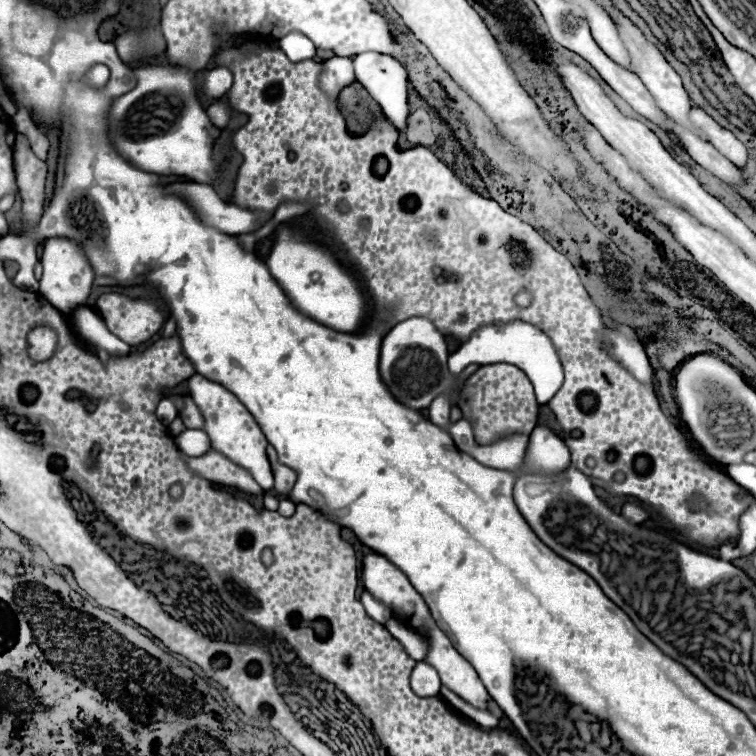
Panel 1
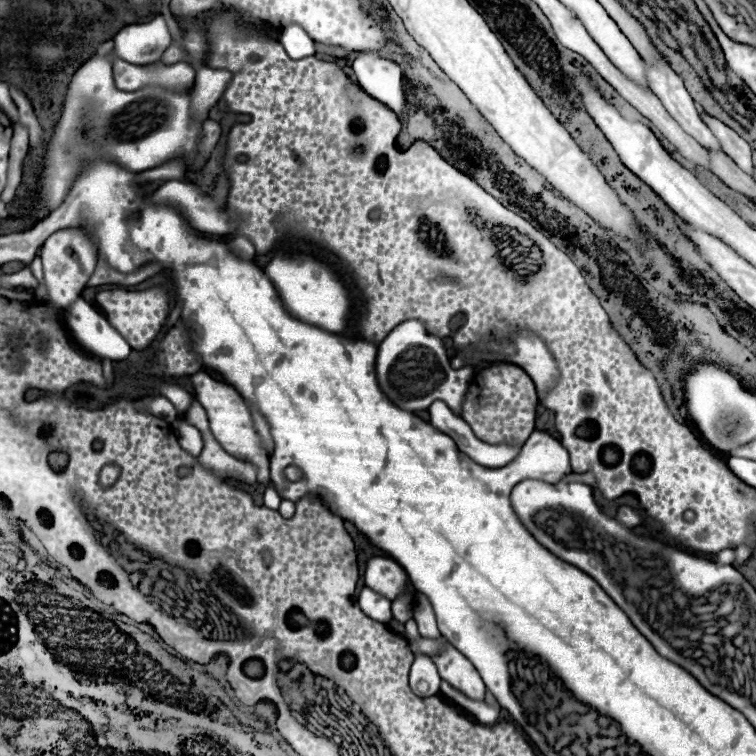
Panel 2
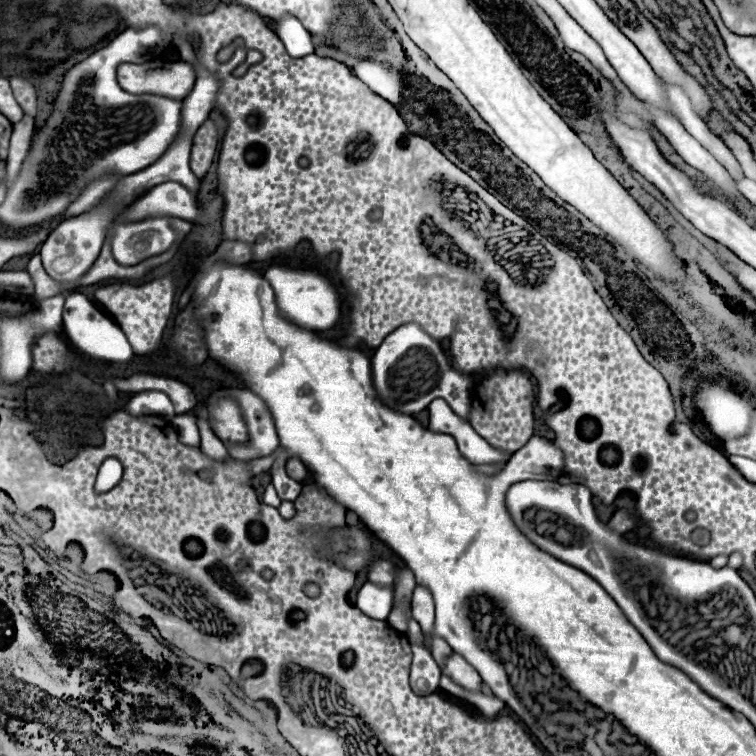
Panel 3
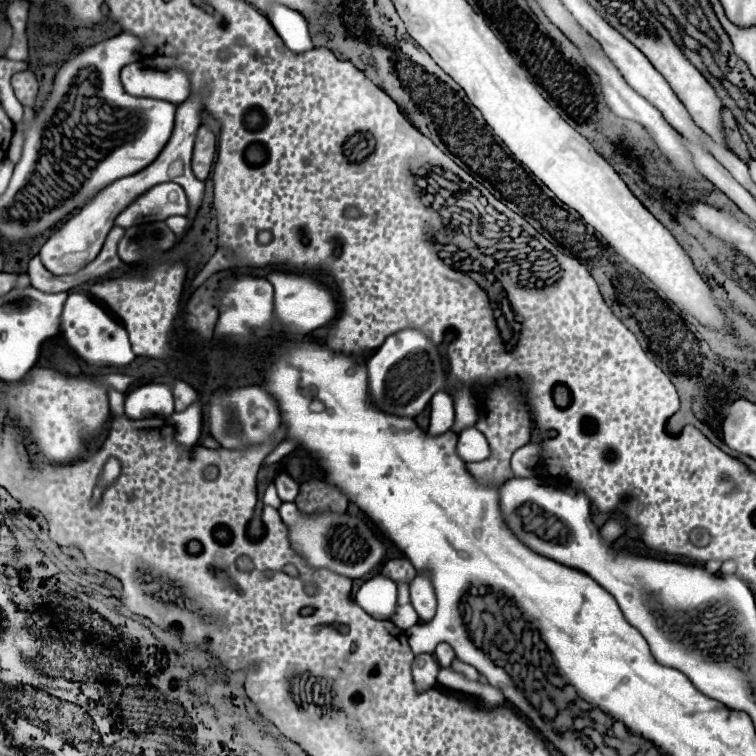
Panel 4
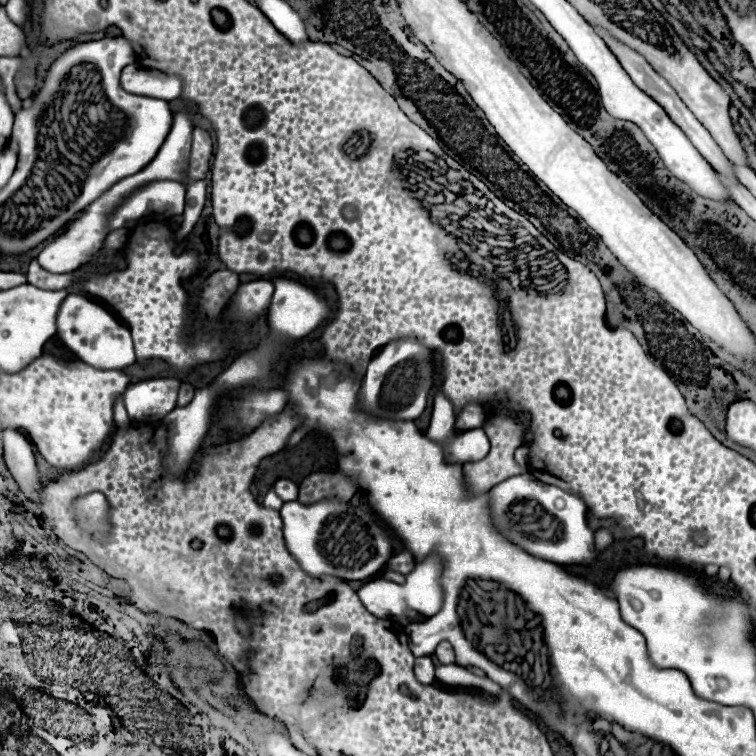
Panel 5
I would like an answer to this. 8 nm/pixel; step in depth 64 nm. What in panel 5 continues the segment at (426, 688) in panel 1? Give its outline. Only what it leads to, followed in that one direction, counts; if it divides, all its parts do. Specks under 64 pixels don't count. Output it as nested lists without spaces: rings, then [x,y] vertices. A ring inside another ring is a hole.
[[[420,656],[416,658],[414,664],[414,674],[420,680],[420,684],[432,685],[436,682],[435,677],[436,664],[430,656]]]

